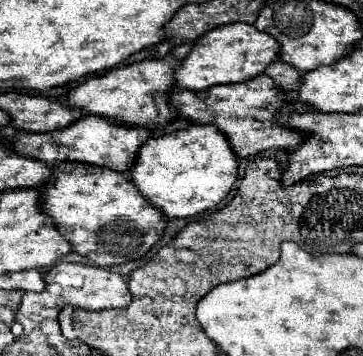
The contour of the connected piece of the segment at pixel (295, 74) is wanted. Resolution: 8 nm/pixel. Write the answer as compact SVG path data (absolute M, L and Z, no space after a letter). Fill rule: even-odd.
M283 60L273 62L273 64L265 70L265 74L271 76L271 78L275 80L275 84L281 86L281 88L291 88L291 86L295 86L295 84L301 80L301 76L303 76L301 70L293 68L291 64L287 64L287 62L283 62Z

